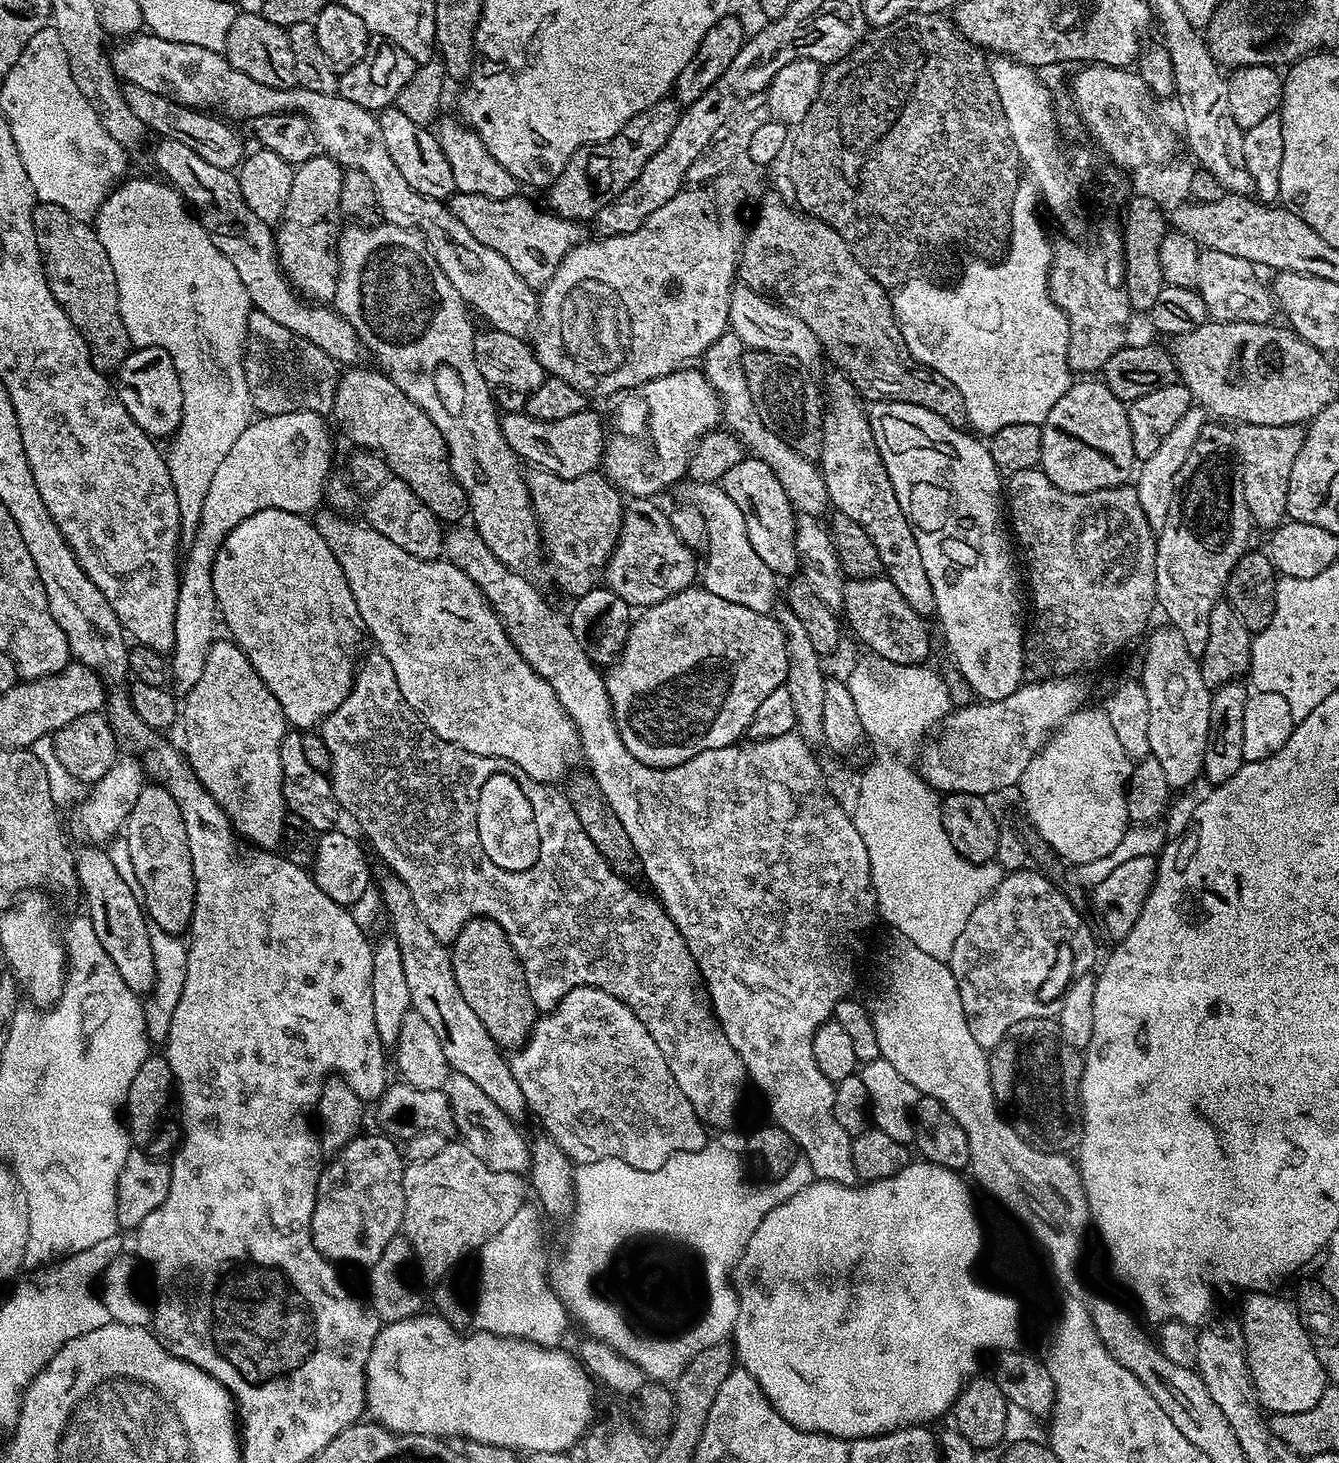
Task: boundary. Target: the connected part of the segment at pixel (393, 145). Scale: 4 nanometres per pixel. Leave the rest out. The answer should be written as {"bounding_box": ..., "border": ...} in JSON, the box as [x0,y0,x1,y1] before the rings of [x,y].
{"bounding_box":[378,106,456,201],"border":[[[395,106],[385,108],[379,113],[378,119],[382,136],[386,138],[386,148],[390,150],[390,156],[397,163],[402,178],[406,178],[406,182],[410,182],[410,186],[414,186],[418,194],[426,194],[435,200],[447,201],[456,191],[456,183],[437,133],[431,127],[410,122],[410,119],[406,118],[406,115]]]}

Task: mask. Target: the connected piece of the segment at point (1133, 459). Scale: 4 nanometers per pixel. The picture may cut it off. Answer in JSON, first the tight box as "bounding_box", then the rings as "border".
{"bounding_box":[1039,378,1138,492],"border":[[[1080,378],[1071,384],[1044,419],[1039,467],[1067,492],[1123,488],[1137,475],[1138,457],[1130,430],[1128,404],[1119,400],[1100,378]]]}

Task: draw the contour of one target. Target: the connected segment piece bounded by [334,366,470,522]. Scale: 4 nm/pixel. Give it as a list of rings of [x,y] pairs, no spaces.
[[[352,366],[348,370],[336,387],[334,409],[334,417],[344,427],[345,434],[360,444],[356,446],[379,454],[391,475],[405,480],[440,521],[460,520],[463,516],[465,519],[470,512],[468,493],[452,473],[448,447],[438,426],[398,390],[391,375],[368,366]]]

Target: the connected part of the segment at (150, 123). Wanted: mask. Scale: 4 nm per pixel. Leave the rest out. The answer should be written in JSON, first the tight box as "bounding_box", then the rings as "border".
{"bounding_box":[122,83,246,171],"border":[[[125,83],[122,90],[130,110],[137,115],[145,129],[156,132],[155,135],[165,139],[186,142],[206,162],[213,163],[214,166],[228,171],[237,169],[244,159],[246,147],[244,148],[239,134],[224,121],[214,117],[217,115],[198,109],[193,105],[181,104],[172,97],[164,96],[160,92],[145,90],[142,86]]]}

